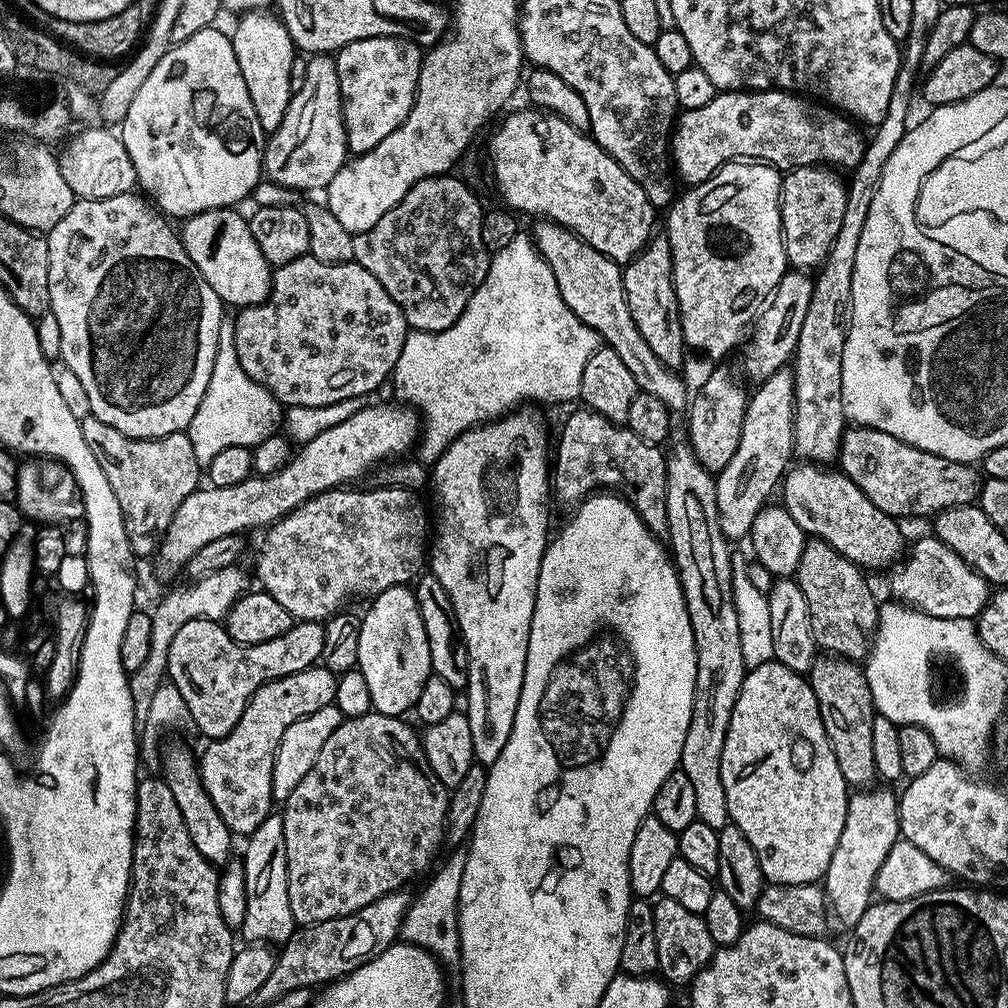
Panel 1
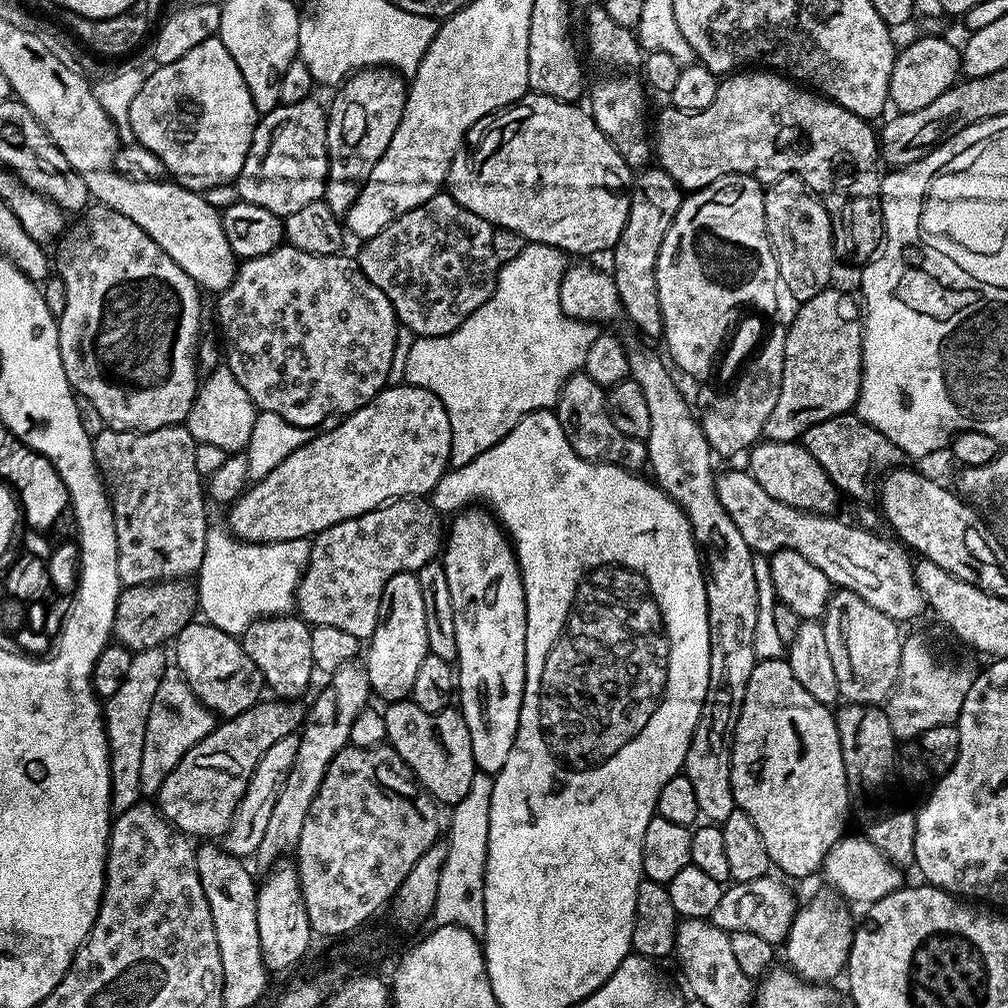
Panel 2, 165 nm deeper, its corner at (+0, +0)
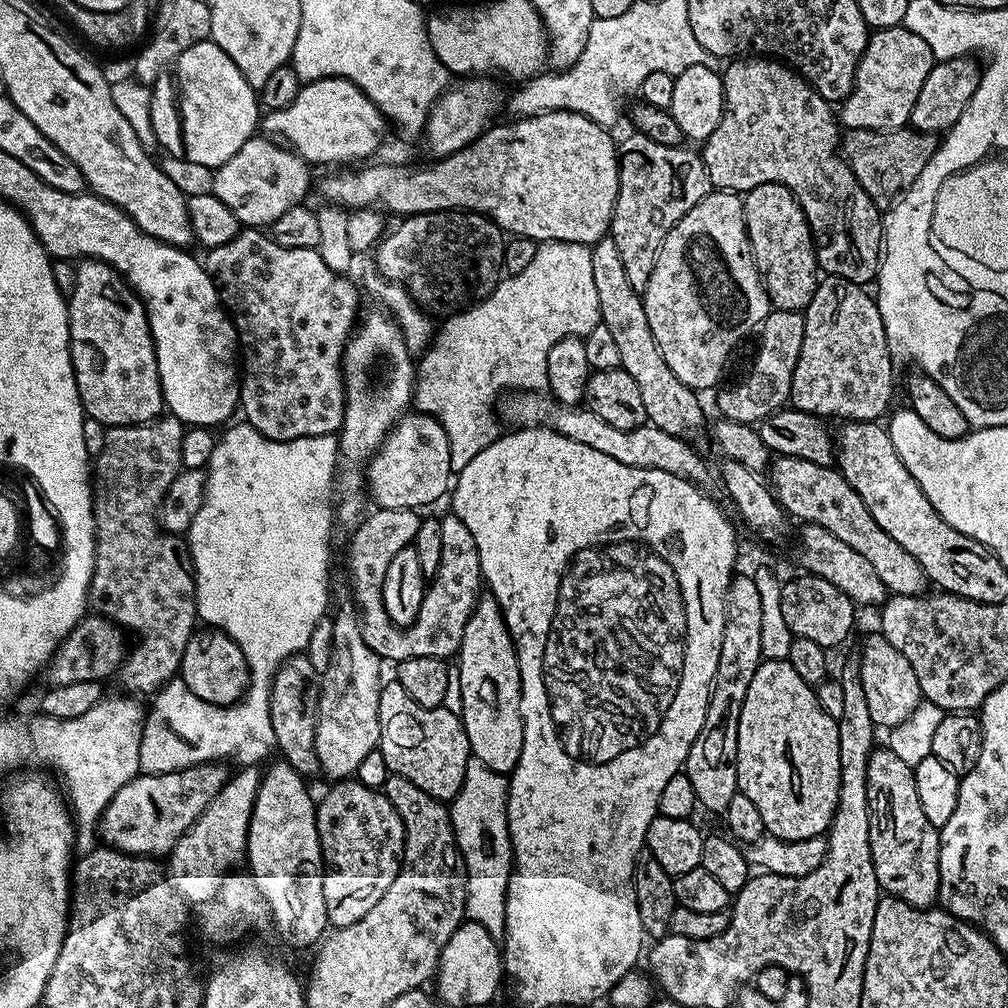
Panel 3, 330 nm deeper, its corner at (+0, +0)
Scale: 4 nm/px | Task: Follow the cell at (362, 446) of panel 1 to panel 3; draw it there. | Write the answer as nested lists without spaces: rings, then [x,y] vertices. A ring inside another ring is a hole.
[[[416,410],[400,417],[400,421],[392,427],[380,449],[372,455],[366,465],[366,492],[377,500],[380,508],[404,508],[423,510],[427,504],[449,495],[454,473],[450,466],[450,442],[446,438],[446,430],[432,416]]]

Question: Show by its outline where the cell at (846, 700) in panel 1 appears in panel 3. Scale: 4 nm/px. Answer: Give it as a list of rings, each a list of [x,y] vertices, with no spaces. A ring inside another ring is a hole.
[[[886,746],[873,747],[866,766],[870,858],[874,862],[874,874],[887,895],[925,909],[933,907],[940,894],[940,829],[930,826],[926,814],[922,814],[912,769],[913,765],[902,762]]]

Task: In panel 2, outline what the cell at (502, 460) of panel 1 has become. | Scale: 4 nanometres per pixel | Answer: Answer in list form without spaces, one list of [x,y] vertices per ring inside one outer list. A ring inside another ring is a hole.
[[[472,506],[461,511],[455,517],[452,529],[446,532],[446,543],[442,548],[442,563],[446,570],[446,586],[450,586],[450,606],[454,606],[454,634],[458,638],[458,654],[454,661],[458,669],[458,711],[463,716],[466,726],[470,730],[470,746],[474,750],[474,762],[481,772],[495,774],[506,766],[506,758],[510,758],[510,750],[516,741],[516,731],[522,710],[524,697],[524,679],[526,678],[526,600],[524,599],[524,583],[520,578],[520,563],[513,555],[512,541],[508,539],[503,527],[494,519],[493,513],[488,510],[479,512],[479,507]]]

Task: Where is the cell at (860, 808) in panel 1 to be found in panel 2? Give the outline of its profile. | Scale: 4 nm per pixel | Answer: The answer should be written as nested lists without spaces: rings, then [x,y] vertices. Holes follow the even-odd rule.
[[[831,891],[828,892],[818,893],[805,908],[803,905],[797,911],[782,945],[783,963],[800,979],[814,984],[832,982],[828,980],[845,971],[852,945],[853,921],[848,921],[847,914],[840,909],[841,901]]]

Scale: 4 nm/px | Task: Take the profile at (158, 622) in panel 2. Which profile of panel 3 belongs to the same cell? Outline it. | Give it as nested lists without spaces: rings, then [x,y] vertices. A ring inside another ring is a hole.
[[[99,614],[85,615],[66,634],[63,642],[56,647],[56,653],[46,665],[49,685],[70,686],[72,682],[101,682],[107,681],[107,676],[115,677],[119,673],[124,657],[130,651],[130,644],[124,641],[125,629],[119,624],[114,624],[106,617]]]

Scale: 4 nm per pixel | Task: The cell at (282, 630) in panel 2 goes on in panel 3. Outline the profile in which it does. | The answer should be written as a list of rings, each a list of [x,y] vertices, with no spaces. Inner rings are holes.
[[[297,654],[281,664],[272,680],[270,723],[274,725],[276,752],[299,776],[305,778],[311,778],[320,772],[318,754],[314,746],[318,726],[320,677],[321,673],[316,672],[314,666],[310,666],[310,658],[306,654]]]

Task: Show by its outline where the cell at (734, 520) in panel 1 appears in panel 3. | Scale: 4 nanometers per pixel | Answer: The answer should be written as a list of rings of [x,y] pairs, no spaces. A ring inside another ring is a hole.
[[[825,275],[823,279],[817,283],[816,293],[810,301],[807,308],[804,309],[804,333],[802,334],[802,350],[798,354],[798,366],[794,366],[794,382],[792,383],[792,394],[790,397],[791,407],[809,412],[821,418],[829,418],[828,416],[841,416],[841,421],[851,422],[854,420],[867,420],[869,422],[879,421],[880,415],[884,411],[889,411],[888,403],[892,400],[892,367],[894,361],[890,350],[888,349],[888,339],[886,338],[886,330],[882,326],[882,314],[878,310],[875,299],[871,295],[868,296],[863,287],[849,280],[843,280],[837,276]]]

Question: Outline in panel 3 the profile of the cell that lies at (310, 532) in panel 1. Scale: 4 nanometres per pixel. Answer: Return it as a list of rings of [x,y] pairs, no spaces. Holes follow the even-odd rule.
[[[378,508],[375,511],[355,527],[356,532],[348,544],[351,599],[360,618],[360,629],[362,638],[366,638],[366,646],[370,646],[370,650],[374,650],[374,654],[384,662],[399,662],[423,656],[447,661],[448,656],[455,657],[460,650],[469,614],[475,608],[480,594],[478,588],[482,586],[480,559],[474,536],[457,516],[446,514],[446,517],[441,517],[442,549],[438,570],[425,587],[424,601],[416,621],[406,628],[398,628],[394,622],[390,622],[386,606],[382,606],[382,582],[395,554],[415,541],[422,518],[413,509]]]

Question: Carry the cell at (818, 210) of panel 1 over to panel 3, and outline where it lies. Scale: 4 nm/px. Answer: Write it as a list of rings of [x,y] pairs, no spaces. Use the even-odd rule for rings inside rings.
[[[774,182],[754,186],[743,193],[742,199],[748,241],[760,279],[768,291],[769,305],[775,310],[803,312],[816,293],[818,265],[816,245],[812,243],[812,227],[802,206],[789,188]]]

